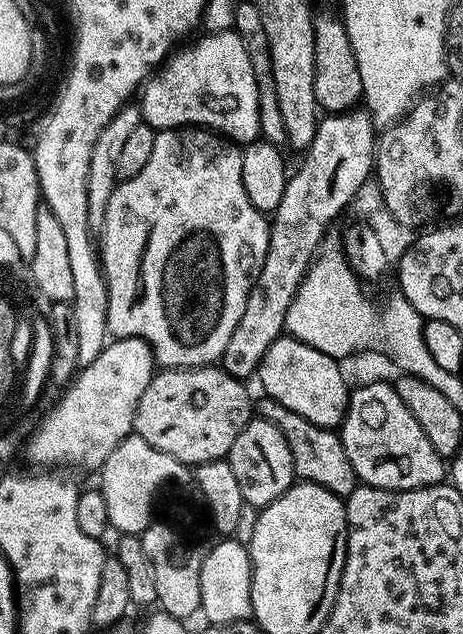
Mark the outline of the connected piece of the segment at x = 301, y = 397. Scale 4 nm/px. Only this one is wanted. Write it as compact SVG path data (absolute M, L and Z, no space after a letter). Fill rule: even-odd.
M284 334L265 350L257 381L263 387L262 395L266 399L281 402L285 410L293 410L293 414L301 414L301 418L309 418L309 422L317 426L335 430L343 423L352 394L339 364L336 357L321 354L321 350L313 350L313 346Z

